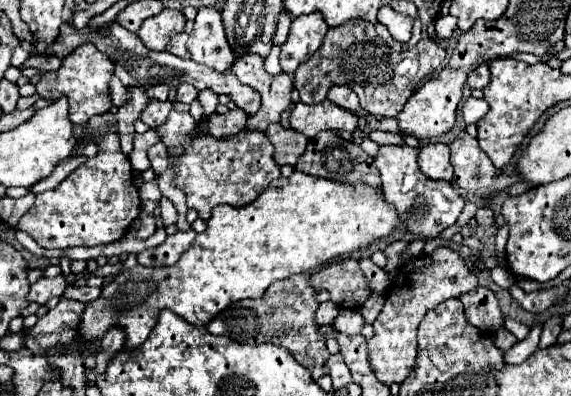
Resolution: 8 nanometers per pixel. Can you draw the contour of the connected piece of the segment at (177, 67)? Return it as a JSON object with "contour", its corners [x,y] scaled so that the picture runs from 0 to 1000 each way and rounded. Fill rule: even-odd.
{"contour":[[[194,63],[191,68],[194,83],[187,93],[177,93],[170,88],[166,78],[156,78],[159,83],[159,109],[170,114],[173,129],[180,129],[201,164],[201,189],[215,205],[215,215],[236,215],[236,220],[250,220],[257,225],[261,215],[271,215],[271,210],[292,210],[299,220],[310,220],[317,210],[335,210],[338,220],[345,220],[349,230],[352,225],[370,225],[377,230],[380,240],[387,235],[398,235],[405,240],[405,250],[415,260],[415,270],[429,275],[429,285],[447,285],[454,275],[454,235],[447,225],[440,225],[436,215],[426,215],[415,205],[412,184],[405,174],[398,174],[394,184],[380,184],[359,164],[349,164],[342,154],[324,154],[324,149],[313,149],[292,129],[264,129],[264,124],[254,124],[254,114],[247,109],[247,98],[236,88],[236,83],[226,83],[226,73],[212,68],[212,63]]]}

